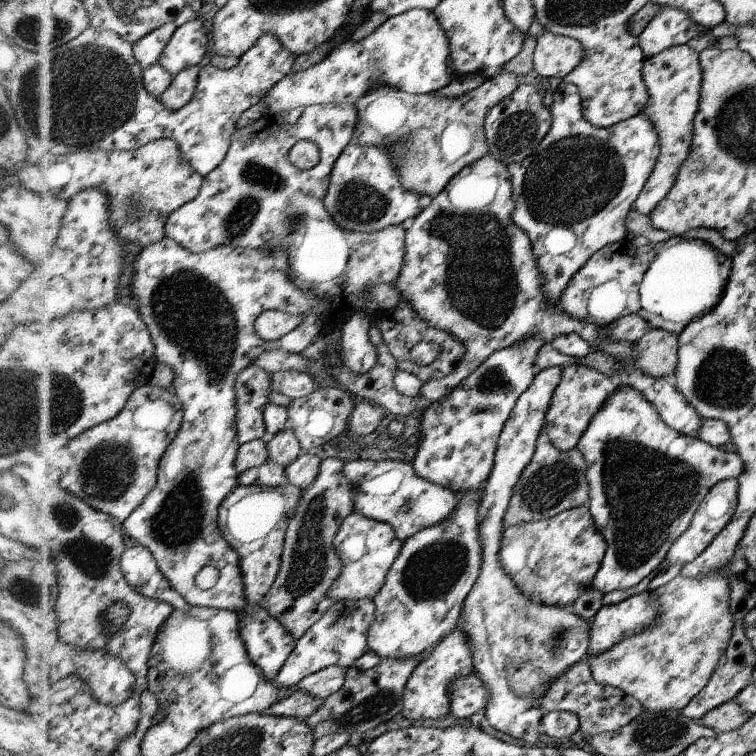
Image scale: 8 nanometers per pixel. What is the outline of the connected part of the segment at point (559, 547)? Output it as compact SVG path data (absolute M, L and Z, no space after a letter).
M580 505L560 512L548 520L537 520L505 528L498 556L504 572L511 577L514 586L526 599L544 606L566 608L571 611L580 595L594 588L592 583L602 567L606 550L607 541L603 537L602 530L596 525L590 509L587 505Z

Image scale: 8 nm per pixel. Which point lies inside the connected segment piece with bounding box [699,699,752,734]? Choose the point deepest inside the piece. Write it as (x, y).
(729, 716)

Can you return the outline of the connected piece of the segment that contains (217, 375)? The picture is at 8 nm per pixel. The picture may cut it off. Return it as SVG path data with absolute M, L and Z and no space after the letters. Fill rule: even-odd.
M166 237L162 242L157 242L152 246L144 247L134 262L134 275L132 278L132 298L134 298L134 304L139 309L140 314L144 317L146 324L150 327L152 333L152 340L156 344L156 358L159 362L168 364L173 367L175 373L175 379L173 386L180 396L180 400L184 404L185 417L184 426L178 433L178 438L172 442L172 446L168 449L160 469L160 482L153 490L148 498L144 500L144 504L140 508L136 509L136 512L132 514L131 518L123 523L126 535L130 542L151 548L151 551L156 556L156 560L159 560L160 568L164 573L164 576L173 584L173 587L188 600L190 604L198 605L201 607L214 607L224 610L233 610L238 612L238 616L242 618L244 616L244 608L248 606L248 596L246 596L246 580L244 580L244 570L242 570L242 558L240 558L240 552L228 542L224 532L222 532L222 526L220 526L220 508L224 506L224 500L240 486L240 468L236 466L236 462L240 458L240 448L244 446L240 442L240 424L238 421L238 376L248 370L252 365L256 365L258 358L265 352L272 352L272 350L287 350L288 354L301 355L304 350L311 346L314 340L320 336L320 316L322 312L328 308L328 302L324 302L322 298L318 298L314 292L304 292L300 290L294 282L292 282L292 276L288 276L288 246L274 246L274 248L236 248L232 244L224 244L215 248L214 250L203 252L200 254L194 254L190 252L190 249L184 248L184 245L178 244L176 240ZM267 310L281 310L288 312L288 314L302 314L304 320L302 324L297 328L294 328L292 332L288 333L285 337L278 339L277 341L264 340L258 332L256 332L256 320L264 314ZM206 566L214 566L219 572L220 576L218 582L211 588L202 590L198 584L196 584L196 578L198 574L206 568Z

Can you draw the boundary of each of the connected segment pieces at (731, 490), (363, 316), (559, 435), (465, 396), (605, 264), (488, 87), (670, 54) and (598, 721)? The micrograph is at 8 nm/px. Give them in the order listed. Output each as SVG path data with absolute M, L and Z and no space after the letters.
M737 478L723 480L722 483L716 483L700 508L696 511L695 518L692 519L691 527L668 551L667 558L663 560L667 566L670 564L688 564L700 556L706 550L715 538L724 530L724 527L731 522L732 516L735 516L736 508L739 506L739 480Z
M355 311L341 327L344 366L358 376L370 372L378 360L378 352L368 334L369 325L368 313Z
M581 362L568 364L562 369L562 382L556 387L555 394L552 395L543 432L549 436L550 442L556 448L567 452L579 444L580 438L584 432L587 432L588 424L591 424L596 412L602 408L602 404L610 399L612 392L616 391L618 383L616 378L610 378L596 369L588 368L588 365Z
M528 338L493 352L448 396L425 409L418 420L420 438L412 462L420 478L452 490L458 496L468 490L483 490L494 470L499 436L520 396L538 374L536 356L543 346L544 340Z
M671 237L635 248L630 239L607 245L587 259L567 284L559 305L568 316L608 327L615 319L638 314L651 329L680 334L684 328L714 310L720 302L731 271L731 257L702 239Z
M502 72L496 78L486 78L474 90L462 94L460 98L444 98L438 91L424 94L408 94L402 90L394 90L390 86L378 86L364 94L355 107L358 109L359 122L355 128L354 140L366 146L386 146L398 164L398 178L404 185L404 190L416 192L420 196L438 196L448 186L448 183L459 174L463 168L484 158L489 152L486 137L486 116L493 106L500 104L518 88L517 74Z
M690 45L673 46L660 52L652 58L645 58L642 66L642 76L648 90L649 100L644 114L655 124L656 134L659 136L659 158L647 180L643 192L635 200L634 208L650 216L659 206L660 200L671 192L676 182L676 174L680 171L684 160L690 154L694 130L693 120L698 110L702 69L699 63L699 52Z
M582 659L564 670L556 680L550 682L550 690L544 692L540 698L540 709L542 713L548 711L568 711L574 712L580 718L580 732L583 735L602 734L614 732L618 728L626 726L628 722L636 720L642 714L643 706L632 696L624 694L619 688L610 685L598 684L594 680L587 662Z

